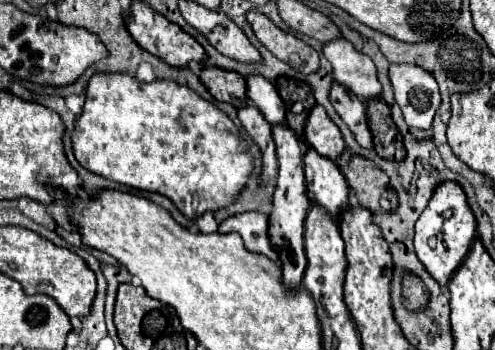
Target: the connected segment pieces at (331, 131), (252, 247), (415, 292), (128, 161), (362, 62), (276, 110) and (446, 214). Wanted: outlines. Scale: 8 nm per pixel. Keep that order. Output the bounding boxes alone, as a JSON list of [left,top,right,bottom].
[[306,104,346,162],[220,212,278,262],[402,274,428,310],[72,72,252,218],[324,40,382,100],[246,76,286,126],[414,182,476,284]]

